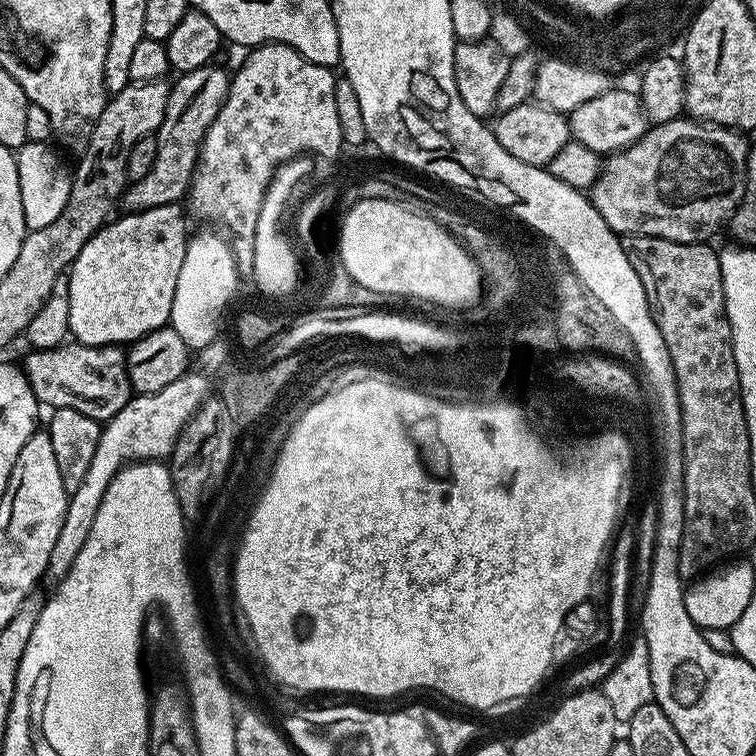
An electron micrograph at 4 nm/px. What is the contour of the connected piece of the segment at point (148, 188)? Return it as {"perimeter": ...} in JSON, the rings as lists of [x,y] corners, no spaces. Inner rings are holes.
{"perimeter":[[[217,66],[199,68],[193,72],[185,72],[175,77],[168,90],[166,114],[162,118],[162,126],[155,132],[158,158],[150,170],[150,174],[141,180],[129,183],[122,204],[128,212],[141,212],[154,206],[166,206],[183,201],[189,195],[192,176],[196,173],[196,164],[200,161],[200,147],[206,138],[206,130],[218,118],[224,100],[228,96],[229,73]]]}

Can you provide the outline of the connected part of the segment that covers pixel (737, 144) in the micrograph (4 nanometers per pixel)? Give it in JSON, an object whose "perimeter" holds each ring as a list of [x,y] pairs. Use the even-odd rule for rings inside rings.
{"perimeter":[[[679,118],[667,121],[664,124],[652,124],[644,137],[636,144],[631,144],[623,152],[613,152],[603,161],[600,176],[590,189],[592,204],[602,214],[602,218],[621,237],[625,236],[657,236],[666,238],[670,242],[682,242],[683,244],[698,244],[707,241],[707,236],[712,236],[720,227],[731,221],[732,215],[736,213],[736,207],[744,197],[746,186],[746,162],[748,161],[749,141],[743,140],[741,133],[735,128],[723,128],[720,124],[706,124],[691,118]]]}

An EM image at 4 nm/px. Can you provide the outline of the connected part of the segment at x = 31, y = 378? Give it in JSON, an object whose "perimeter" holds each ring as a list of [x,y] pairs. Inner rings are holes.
{"perimeter":[[[65,342],[58,348],[38,348],[29,353],[22,361],[24,376],[41,405],[52,404],[53,409],[78,410],[78,414],[86,414],[86,418],[107,422],[134,395],[128,377],[128,358],[123,347]]]}

